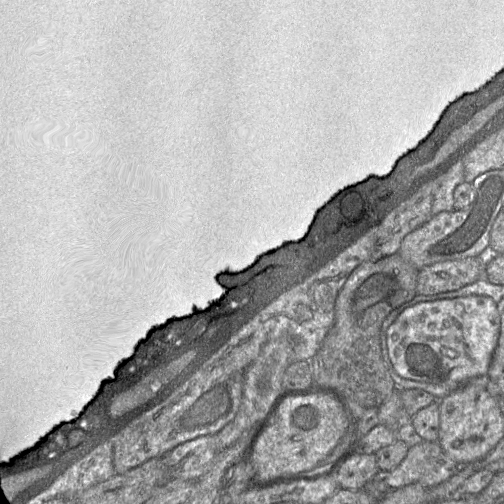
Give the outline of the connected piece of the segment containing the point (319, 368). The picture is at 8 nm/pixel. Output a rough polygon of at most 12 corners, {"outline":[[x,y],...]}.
{"outline":[[399,253],[354,269],[311,359],[364,408],[395,391],[383,324],[418,294]]}

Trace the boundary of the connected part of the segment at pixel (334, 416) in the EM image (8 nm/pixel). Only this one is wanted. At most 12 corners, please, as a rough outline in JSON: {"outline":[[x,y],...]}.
{"outline":[[333,397],[286,398],[251,465],[265,484],[311,470],[347,420]]}

